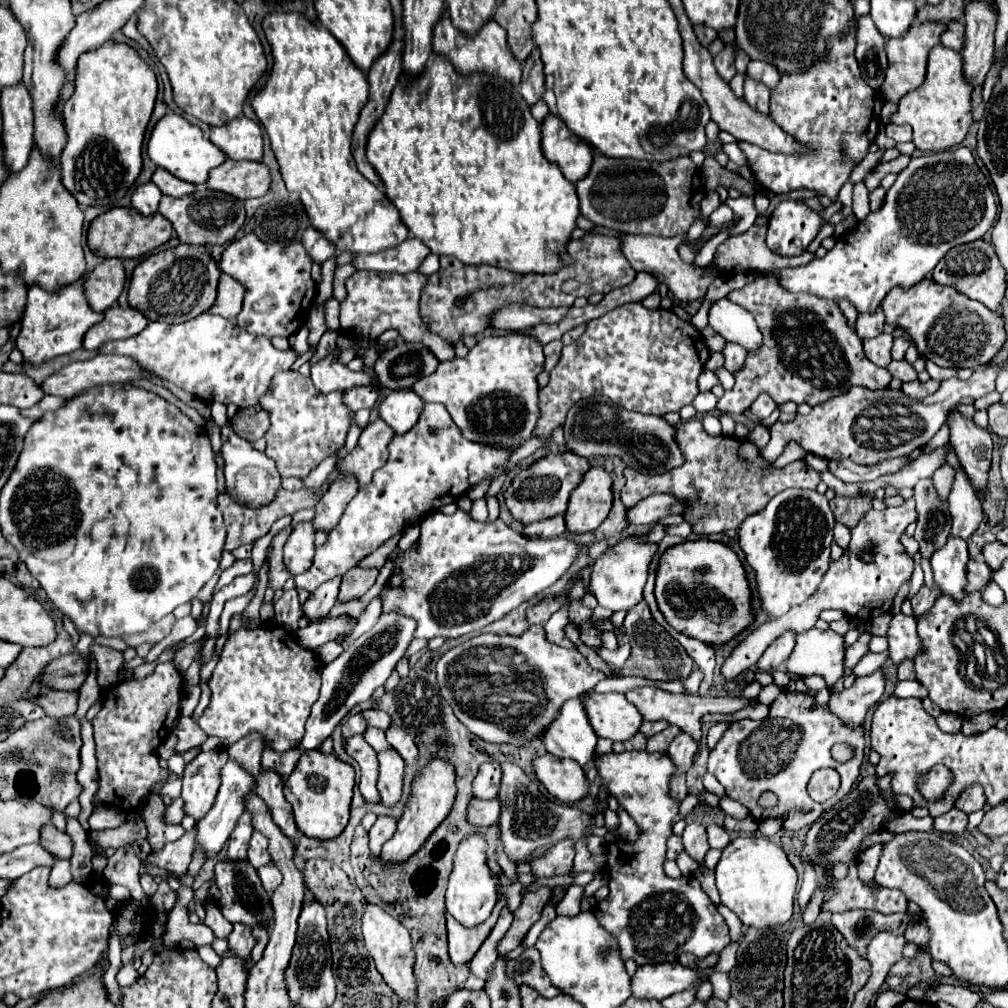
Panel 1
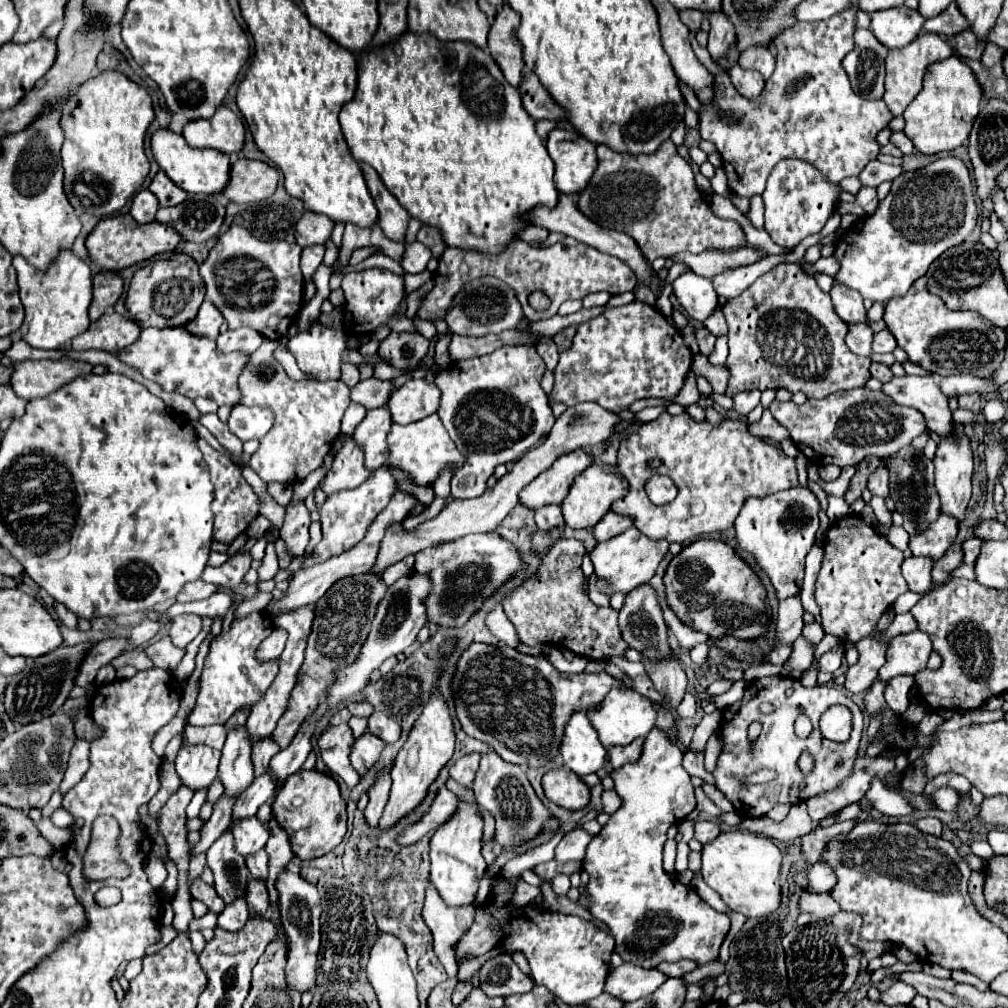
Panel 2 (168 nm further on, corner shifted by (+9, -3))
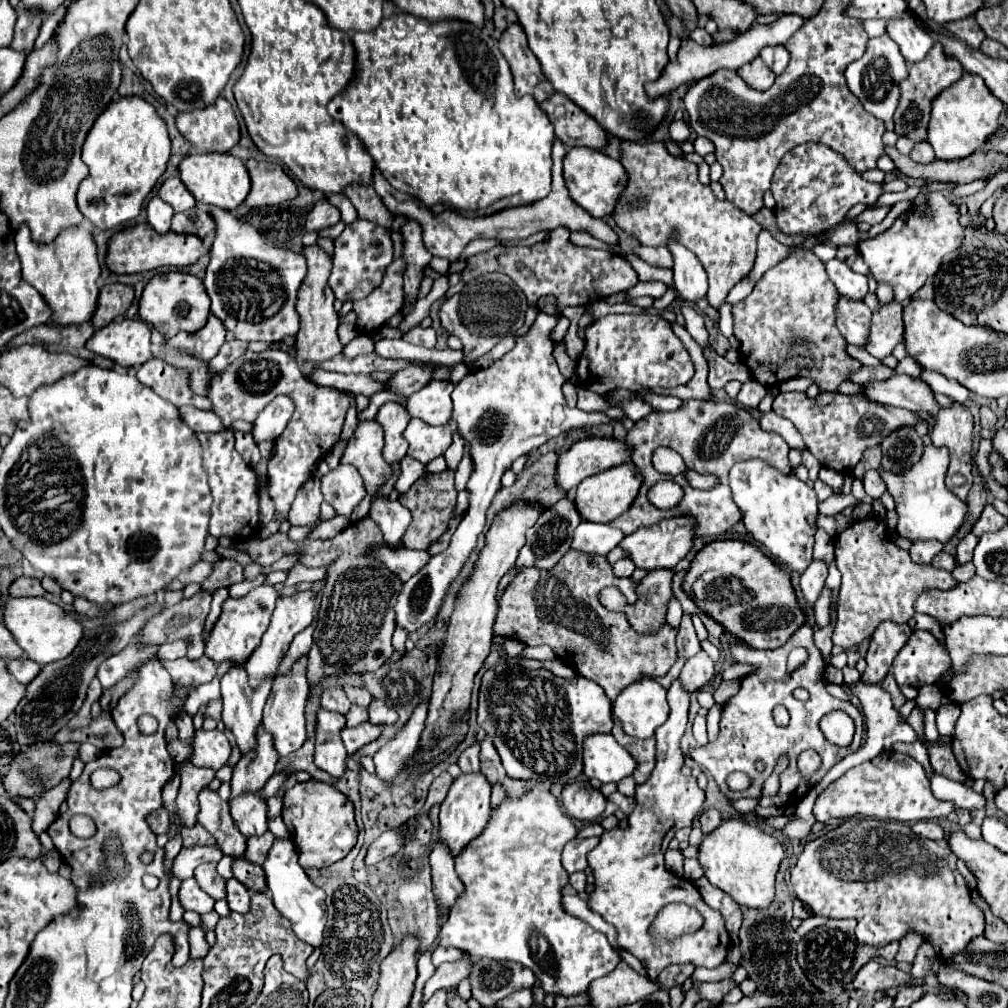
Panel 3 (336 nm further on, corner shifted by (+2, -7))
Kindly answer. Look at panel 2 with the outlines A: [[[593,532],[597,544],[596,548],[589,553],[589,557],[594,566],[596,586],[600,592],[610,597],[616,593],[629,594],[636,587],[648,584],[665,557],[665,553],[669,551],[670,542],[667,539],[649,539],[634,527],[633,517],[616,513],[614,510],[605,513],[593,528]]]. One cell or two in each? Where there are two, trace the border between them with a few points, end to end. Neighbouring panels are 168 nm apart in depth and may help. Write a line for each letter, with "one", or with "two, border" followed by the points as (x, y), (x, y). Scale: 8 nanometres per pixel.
A: two, border (633, 527), (615, 534), (597, 542)

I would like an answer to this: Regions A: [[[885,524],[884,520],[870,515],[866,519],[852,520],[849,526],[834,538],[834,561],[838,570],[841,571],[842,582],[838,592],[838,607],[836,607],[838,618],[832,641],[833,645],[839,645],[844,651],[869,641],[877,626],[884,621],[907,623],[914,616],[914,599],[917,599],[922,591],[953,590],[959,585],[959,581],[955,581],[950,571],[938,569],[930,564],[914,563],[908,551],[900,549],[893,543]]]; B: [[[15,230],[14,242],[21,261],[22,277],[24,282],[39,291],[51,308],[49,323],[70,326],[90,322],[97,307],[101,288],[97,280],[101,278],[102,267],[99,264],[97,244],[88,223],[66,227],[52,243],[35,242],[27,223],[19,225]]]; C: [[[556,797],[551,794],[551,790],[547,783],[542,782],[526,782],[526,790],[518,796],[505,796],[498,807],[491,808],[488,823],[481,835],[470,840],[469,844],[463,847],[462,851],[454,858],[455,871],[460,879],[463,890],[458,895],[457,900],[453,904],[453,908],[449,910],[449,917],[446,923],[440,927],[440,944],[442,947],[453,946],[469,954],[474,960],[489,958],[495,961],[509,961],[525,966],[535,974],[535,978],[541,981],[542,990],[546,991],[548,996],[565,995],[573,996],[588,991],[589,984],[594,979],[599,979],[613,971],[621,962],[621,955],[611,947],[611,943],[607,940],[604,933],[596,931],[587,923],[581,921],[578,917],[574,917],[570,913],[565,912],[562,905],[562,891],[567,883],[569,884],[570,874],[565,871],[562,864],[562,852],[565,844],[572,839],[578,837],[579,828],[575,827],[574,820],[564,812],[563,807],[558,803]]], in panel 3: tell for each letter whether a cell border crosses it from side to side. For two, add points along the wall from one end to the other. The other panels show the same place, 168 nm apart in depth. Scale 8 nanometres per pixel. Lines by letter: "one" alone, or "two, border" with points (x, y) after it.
A: one
B: one
C: one

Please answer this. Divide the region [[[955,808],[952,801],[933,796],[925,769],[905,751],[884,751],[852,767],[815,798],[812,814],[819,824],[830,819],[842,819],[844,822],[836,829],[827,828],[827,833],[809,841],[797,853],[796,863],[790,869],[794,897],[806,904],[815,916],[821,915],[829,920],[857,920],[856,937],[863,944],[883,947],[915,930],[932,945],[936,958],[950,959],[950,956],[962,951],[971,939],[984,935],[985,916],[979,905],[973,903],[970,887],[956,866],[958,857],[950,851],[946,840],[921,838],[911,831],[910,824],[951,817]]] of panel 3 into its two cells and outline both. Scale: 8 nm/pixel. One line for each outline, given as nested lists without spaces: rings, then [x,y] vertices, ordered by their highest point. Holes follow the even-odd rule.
[[[884,751],[869,761],[844,772],[817,795],[812,814],[819,824],[830,819],[849,820],[853,817],[873,818],[900,822],[939,820],[951,817],[955,804],[936,799],[925,769],[904,752]]]
[[[857,816],[849,820],[844,820],[836,829],[827,828],[827,833],[809,841],[805,847],[797,853],[795,857],[796,863],[794,863],[794,866],[790,869],[790,882],[794,890],[794,897],[806,904],[815,916],[821,915],[821,917],[826,917],[829,920],[845,918],[857,920],[856,937],[861,943],[883,947],[884,945],[888,945],[889,942],[899,941],[908,931],[915,930],[915,932],[922,933],[922,935],[925,936],[925,940],[932,945],[936,952],[936,958],[945,961],[946,959],[950,959],[950,956],[953,956],[955,953],[962,951],[962,948],[964,948],[966,944],[969,944],[971,939],[978,937],[978,935],[984,935],[986,924],[985,916],[983,910],[979,908],[979,905],[973,903],[970,887],[967,886],[965,878],[960,875],[956,866],[958,857],[950,851],[949,844],[946,840],[933,841],[933,839],[921,838],[920,835],[915,835],[913,831],[911,831],[910,824],[910,822],[860,818],[860,816]]]

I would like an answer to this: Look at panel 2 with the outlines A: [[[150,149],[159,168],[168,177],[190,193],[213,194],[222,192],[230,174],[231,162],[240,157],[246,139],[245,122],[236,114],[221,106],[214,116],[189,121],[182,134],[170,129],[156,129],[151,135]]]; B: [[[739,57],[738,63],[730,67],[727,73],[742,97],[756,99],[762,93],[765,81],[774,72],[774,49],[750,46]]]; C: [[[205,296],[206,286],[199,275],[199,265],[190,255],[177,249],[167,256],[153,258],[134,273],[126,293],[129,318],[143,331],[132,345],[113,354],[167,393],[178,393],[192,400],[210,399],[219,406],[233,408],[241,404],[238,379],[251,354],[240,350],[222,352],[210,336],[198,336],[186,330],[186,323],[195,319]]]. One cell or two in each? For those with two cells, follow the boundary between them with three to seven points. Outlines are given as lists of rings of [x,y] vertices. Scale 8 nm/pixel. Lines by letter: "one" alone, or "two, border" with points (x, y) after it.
A: two, border (182, 134), (183, 138), (191, 146), (215, 148), (225, 152), (233, 159)
B: two, border (736, 64), (743, 68), (755, 70), (765, 80)
C: two, border (184, 326), (146, 327), (143, 329)

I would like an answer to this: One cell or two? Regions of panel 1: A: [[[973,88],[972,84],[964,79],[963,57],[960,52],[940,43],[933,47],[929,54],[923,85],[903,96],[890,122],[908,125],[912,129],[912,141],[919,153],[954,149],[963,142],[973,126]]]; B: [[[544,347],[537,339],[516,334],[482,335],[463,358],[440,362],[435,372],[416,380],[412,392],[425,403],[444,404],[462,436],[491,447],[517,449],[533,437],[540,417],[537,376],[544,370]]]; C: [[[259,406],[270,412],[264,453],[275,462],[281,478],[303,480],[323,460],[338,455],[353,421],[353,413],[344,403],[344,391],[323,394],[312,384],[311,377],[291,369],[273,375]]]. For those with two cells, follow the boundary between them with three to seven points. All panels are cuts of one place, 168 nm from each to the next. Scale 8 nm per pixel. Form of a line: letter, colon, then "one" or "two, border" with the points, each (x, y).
A: one
B: one
C: one

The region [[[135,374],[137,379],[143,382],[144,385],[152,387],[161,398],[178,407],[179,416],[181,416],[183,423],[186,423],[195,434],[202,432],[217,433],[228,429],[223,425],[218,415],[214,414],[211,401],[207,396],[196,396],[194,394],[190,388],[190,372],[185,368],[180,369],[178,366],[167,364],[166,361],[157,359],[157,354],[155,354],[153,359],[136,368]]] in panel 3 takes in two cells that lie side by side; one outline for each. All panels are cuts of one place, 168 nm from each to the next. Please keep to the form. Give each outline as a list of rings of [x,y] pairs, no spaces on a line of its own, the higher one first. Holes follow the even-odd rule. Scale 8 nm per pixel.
[[[157,354],[135,369],[138,380],[152,389],[175,407],[193,406],[201,410],[212,410],[207,396],[196,396],[190,388],[190,372],[157,359]]]
[[[187,405],[179,407],[178,411],[183,423],[186,423],[195,434],[202,432],[217,433],[228,429],[223,425],[218,415],[214,414],[213,410],[201,410],[198,407]]]

